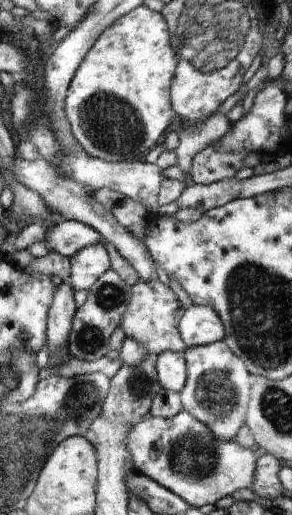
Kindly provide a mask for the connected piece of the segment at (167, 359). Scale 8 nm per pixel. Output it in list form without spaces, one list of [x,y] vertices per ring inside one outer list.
[[[167,350],[157,355],[155,362],[157,379],[161,388],[180,392],[187,379],[184,353]]]

